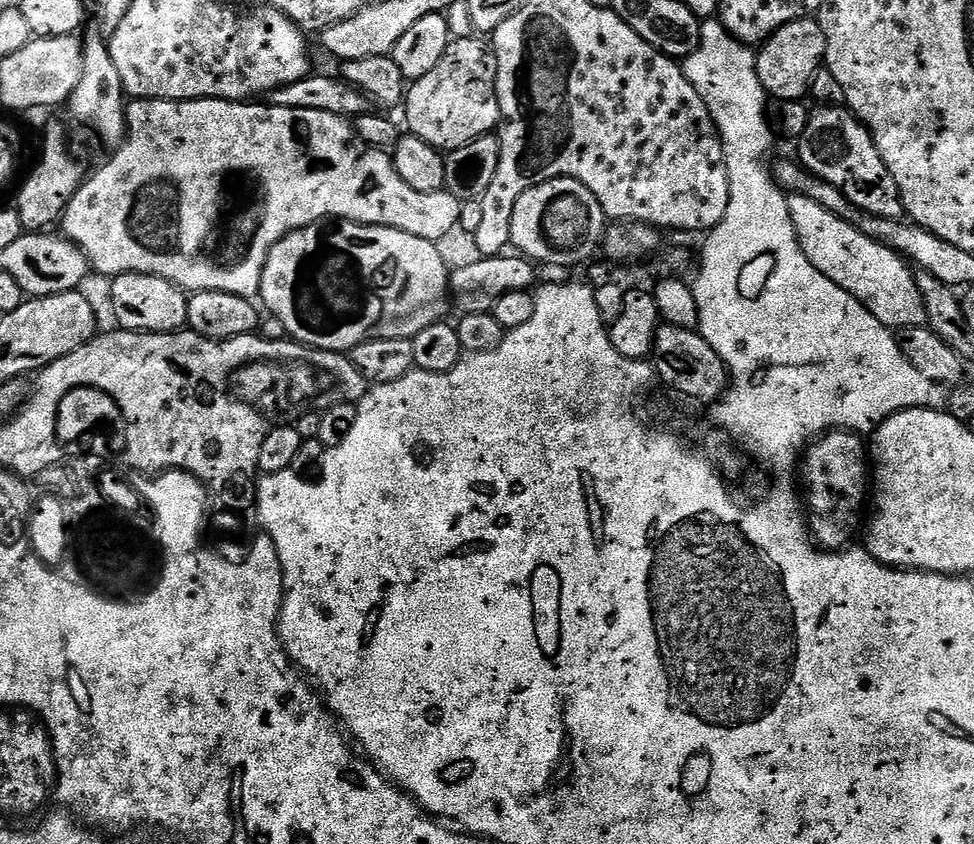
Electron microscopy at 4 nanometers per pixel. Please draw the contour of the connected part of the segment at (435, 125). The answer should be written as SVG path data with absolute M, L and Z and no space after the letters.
M472 36L466 37L465 40L453 39L448 45L446 54L442 54L442 62L438 62L438 66L434 66L430 74L411 81L406 88L402 113L404 112L405 118L408 119L407 131L411 135L422 138L422 142L440 149L444 154L458 150L478 138L495 133L501 123L500 103L496 89L498 58L487 39Z

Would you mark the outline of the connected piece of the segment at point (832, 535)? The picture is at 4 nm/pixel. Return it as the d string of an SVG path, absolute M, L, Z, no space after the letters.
M833 430L825 432L807 445L802 456L804 476L808 479L808 500L806 496L806 519L810 525L810 535L817 545L824 550L843 550L853 543L852 535L861 531L860 511L866 508L866 489L870 484L870 460L866 455L866 444L854 432Z

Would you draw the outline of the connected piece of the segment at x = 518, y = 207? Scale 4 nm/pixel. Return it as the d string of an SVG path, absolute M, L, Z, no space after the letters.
M554 178L526 190L512 207L510 218L511 247L519 255L535 262L537 265L549 264L552 268L576 268L587 260L592 260L601 251L606 231L606 217L598 198L574 178Z

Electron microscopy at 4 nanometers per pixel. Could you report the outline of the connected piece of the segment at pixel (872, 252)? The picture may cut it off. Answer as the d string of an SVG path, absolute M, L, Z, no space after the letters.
M800 193L789 195L788 205L790 206L791 221L794 222L795 232L798 234L799 245L802 246L803 253L818 270L821 270L826 278L830 278L832 282L842 287L847 293L852 294L854 298L858 298L887 328L893 330L918 328L927 323L924 296L917 286L915 273L899 253L884 244L878 243L868 235L862 234L848 220L844 220L832 211L826 210L820 203L806 198L805 195Z

